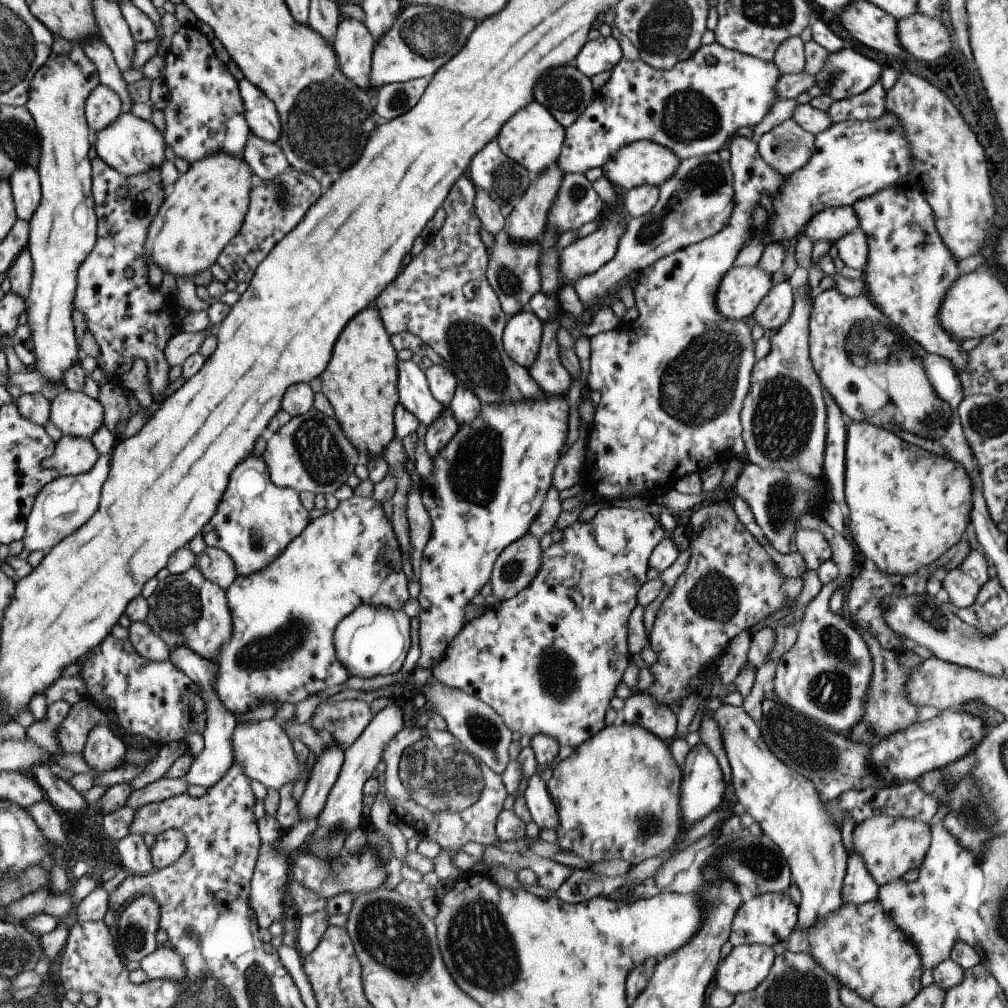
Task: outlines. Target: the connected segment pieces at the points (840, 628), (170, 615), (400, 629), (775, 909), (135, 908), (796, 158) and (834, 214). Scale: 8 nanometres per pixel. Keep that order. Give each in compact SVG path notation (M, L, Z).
M841 578L821 585L816 596L807 603L793 646L776 662L772 683L779 700L795 713L834 733L847 735L863 714L872 664L861 635L841 611L829 611L829 596L839 583Z
M194 566L183 574L168 575L159 580L153 592L153 602L153 622L149 622L148 617L144 622L153 634L163 640L168 650L175 646L185 646L204 660L217 660L219 652L223 650L221 646L229 642L232 634L225 592L219 586L205 580Z
M361 604L343 616L333 630L333 648L337 662L347 670L349 677L371 680L375 676L389 676L399 672L409 650L409 621L401 610L391 610L385 606Z
M761 893L746 902L742 902L735 911L730 924L728 941L735 945L750 945L757 943L768 947L785 941L788 934L796 926L797 905L794 904L787 893Z
M141 894L116 914L113 936L125 962L141 961L159 945L155 933L159 924L159 904L153 896Z
M787 119L763 133L756 147L768 167L782 177L803 166L813 150L814 135Z
M852 206L827 207L814 214L805 225L803 233L814 243L827 241L833 244L843 235L858 228L858 220Z

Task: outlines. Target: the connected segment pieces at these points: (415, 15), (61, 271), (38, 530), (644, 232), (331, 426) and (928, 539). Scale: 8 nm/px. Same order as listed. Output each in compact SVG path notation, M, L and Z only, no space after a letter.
M410 5L403 7L392 28L374 42L371 52L369 82L371 88L379 89L390 83L403 83L417 78L433 77L453 54L457 54L465 38L477 24L451 10L428 5Z
M53 35L49 58L31 78L29 98L24 108L31 114L33 125L38 131L41 154L35 169L40 184L40 202L28 224L30 232L27 252L31 258L31 278L29 290L23 299L27 314L26 327L29 328L30 345L35 354L35 370L45 378L45 382L62 382L63 373L73 364L79 363L77 342L71 313L74 310L73 296L76 290L77 268L93 249L96 242L96 223L93 198L91 195L91 168L89 154L89 132L84 116L85 100L98 86L98 77L93 62L88 60L77 42L69 42Z
M98 454L97 461L88 472L77 475L59 475L37 492L26 519L24 536L21 540L23 548L29 553L41 550L45 554L57 542L89 520L89 516L97 510L101 484L105 481L107 470L109 470L109 458L110 454Z
M716 152L681 160L673 176L659 187L659 198L655 206L647 214L630 218L626 222L613 258L593 274L585 274L575 280L572 287L583 306L583 312L580 318L569 318L574 323L579 319L587 325L592 319L591 310L598 306L597 302L629 274L640 272L659 258L717 234L727 224L733 210L733 195L729 163L721 161Z
M315 408L306 414L291 417L267 440L263 452L263 464L267 466L273 486L289 488L297 493L307 491L314 495L333 494L347 481L359 462L361 458L355 446L345 437L339 422Z
M851 421L846 424L845 448L844 448L844 499L848 506L847 528L853 538L853 546L856 548L860 558L869 559L881 572L890 575L912 575L921 567L929 566L935 562L946 550L949 550L960 538L964 536L964 530L969 523L972 486L968 474L963 467L949 461L943 455L934 455L924 451L917 445L912 445L901 440L896 434L886 431L884 428L876 427L870 422Z

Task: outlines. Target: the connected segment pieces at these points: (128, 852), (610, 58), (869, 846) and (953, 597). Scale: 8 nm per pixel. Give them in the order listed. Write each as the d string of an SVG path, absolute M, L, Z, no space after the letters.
M128 833L117 842L119 867L131 875L147 875L154 871L150 853L143 841L143 835Z
M608 36L587 40L577 56L575 56L575 68L587 78L596 76L606 71L611 71L622 58L617 40Z
M885 815L870 817L852 828L853 853L859 853L867 872L878 887L901 878L907 870L919 868L929 846L929 825L913 819Z
M971 549L960 564L943 574L942 588L947 592L952 608L973 604L979 589L989 579L987 567L984 555Z

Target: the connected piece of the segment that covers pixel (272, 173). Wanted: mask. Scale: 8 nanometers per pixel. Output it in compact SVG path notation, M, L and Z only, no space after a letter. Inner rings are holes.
M249 134L246 139L242 157L254 180L260 182L269 182L289 168L281 148L276 143L266 142L253 134Z

